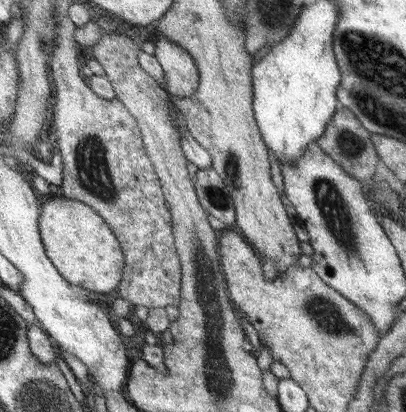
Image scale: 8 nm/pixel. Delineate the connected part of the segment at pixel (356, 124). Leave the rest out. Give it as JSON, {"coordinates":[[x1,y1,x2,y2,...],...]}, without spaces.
{"coordinates":[[338,104,337,113,331,118,325,133,316,142,335,163,340,164,355,179,365,181,375,177,375,167,379,158,374,142,371,140,371,133,362,126,362,122,349,108]]}

